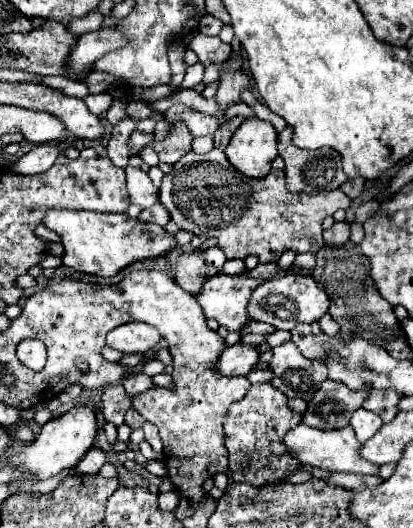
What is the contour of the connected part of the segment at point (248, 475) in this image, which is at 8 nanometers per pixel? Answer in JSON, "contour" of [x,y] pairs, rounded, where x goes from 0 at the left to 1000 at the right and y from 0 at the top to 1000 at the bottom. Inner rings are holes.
{"contour":[[[634,723],[634,727],[615,727],[605,735],[605,742],[591,750],[591,758],[567,761],[542,792],[542,845],[552,852],[552,871],[557,871],[557,894],[562,894],[562,909],[567,913],[596,913],[605,920],[668,920],[668,917],[688,917],[688,909],[697,905],[697,898],[712,898],[731,886],[731,879],[697,856],[697,848],[688,845],[688,826],[702,811],[722,807],[731,799],[731,784],[707,780],[697,773],[697,754],[663,735],[654,723]]]}

